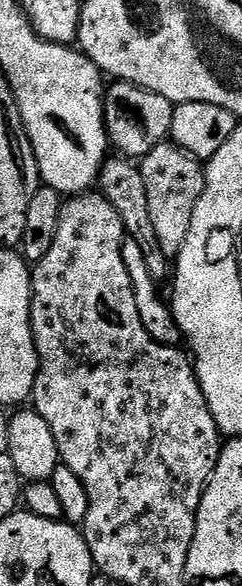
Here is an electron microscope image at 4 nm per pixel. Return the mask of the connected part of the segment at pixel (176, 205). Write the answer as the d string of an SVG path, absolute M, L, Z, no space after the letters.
M164 142L142 157L139 169L141 178L145 178L145 191L149 193L149 215L153 218L153 230L157 230L157 242L161 242L161 250L168 258L178 257L181 246L185 246L185 238L189 238L193 210L197 210L197 202L201 202L205 190L207 174L204 161L191 156L184 148L178 148L173 142Z

